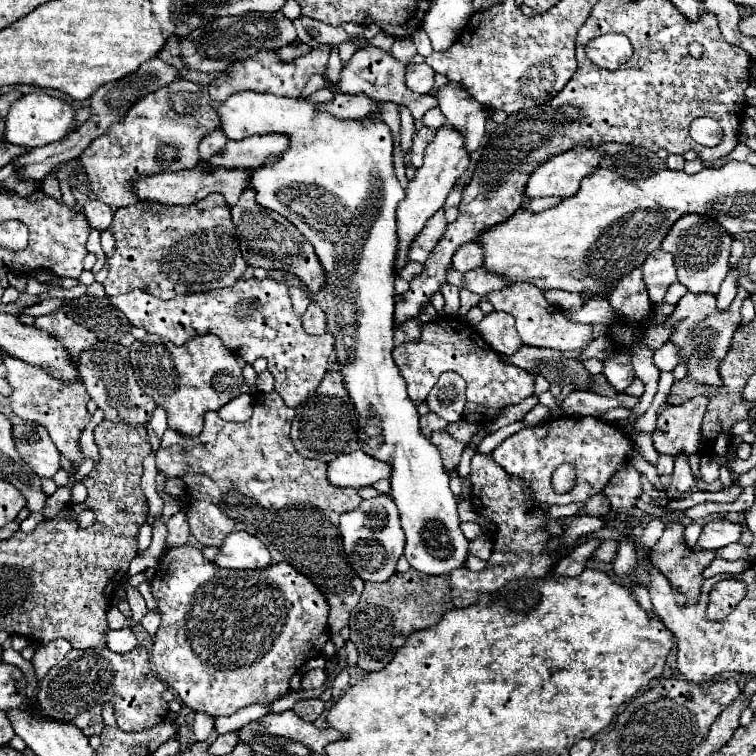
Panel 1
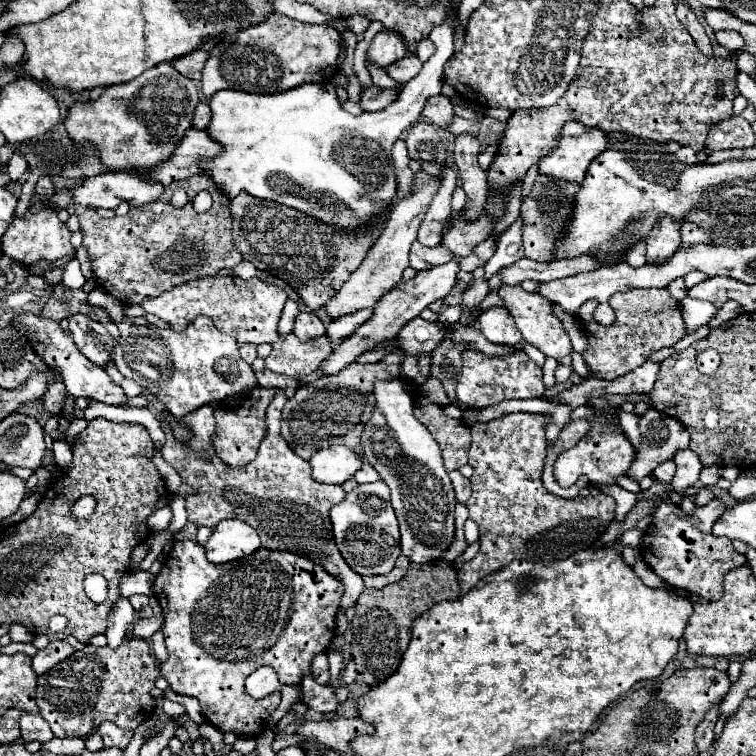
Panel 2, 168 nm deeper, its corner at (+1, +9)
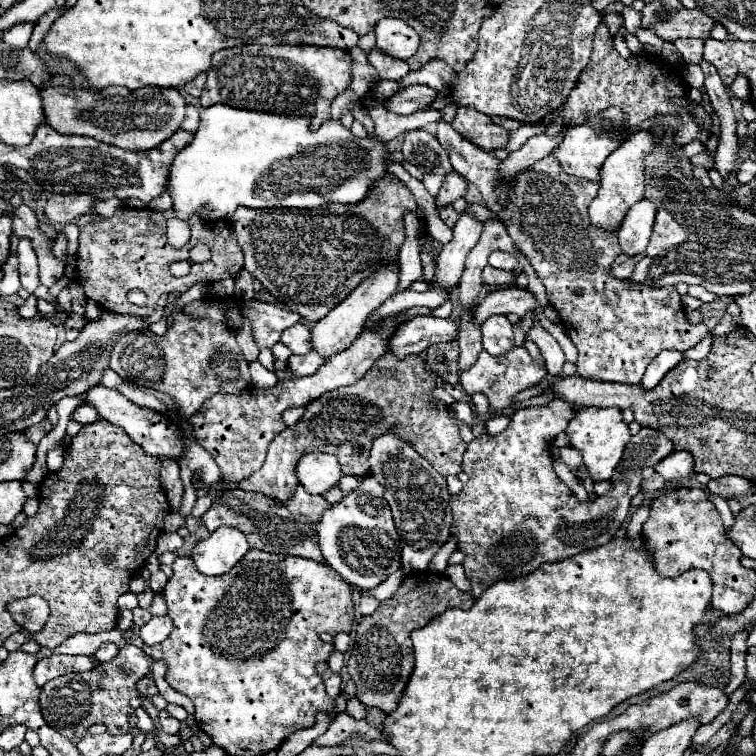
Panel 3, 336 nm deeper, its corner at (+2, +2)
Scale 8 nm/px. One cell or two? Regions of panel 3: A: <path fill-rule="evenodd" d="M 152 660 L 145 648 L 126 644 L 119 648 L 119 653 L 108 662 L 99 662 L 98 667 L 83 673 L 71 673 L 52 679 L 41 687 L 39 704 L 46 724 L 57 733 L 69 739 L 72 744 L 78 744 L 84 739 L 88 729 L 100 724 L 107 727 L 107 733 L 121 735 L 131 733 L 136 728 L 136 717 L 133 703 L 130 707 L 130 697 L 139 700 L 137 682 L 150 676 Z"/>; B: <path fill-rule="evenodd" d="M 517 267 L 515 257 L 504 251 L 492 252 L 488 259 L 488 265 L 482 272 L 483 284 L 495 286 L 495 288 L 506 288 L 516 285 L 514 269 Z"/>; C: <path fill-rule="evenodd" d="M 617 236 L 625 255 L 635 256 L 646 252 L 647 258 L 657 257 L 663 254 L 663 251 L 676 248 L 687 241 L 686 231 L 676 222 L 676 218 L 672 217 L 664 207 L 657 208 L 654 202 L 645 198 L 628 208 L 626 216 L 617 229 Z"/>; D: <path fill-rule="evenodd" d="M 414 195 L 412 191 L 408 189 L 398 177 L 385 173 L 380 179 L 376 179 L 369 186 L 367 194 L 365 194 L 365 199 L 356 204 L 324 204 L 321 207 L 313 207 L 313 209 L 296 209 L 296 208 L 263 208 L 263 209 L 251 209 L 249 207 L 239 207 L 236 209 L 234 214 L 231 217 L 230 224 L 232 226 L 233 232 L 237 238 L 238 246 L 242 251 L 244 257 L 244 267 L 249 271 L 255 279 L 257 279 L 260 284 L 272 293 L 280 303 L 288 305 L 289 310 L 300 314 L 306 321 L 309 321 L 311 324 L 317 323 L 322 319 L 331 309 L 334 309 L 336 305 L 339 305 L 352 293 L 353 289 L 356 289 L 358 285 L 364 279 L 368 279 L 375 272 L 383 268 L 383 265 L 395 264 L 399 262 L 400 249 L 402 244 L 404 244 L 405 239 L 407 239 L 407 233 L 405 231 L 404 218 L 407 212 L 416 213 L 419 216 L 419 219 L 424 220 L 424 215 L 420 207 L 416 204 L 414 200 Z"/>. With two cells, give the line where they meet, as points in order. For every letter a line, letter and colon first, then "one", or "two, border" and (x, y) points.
A: one
B: two, border (488, 264), (501, 267), (513, 270)
C: two, border (657, 208), (651, 234), (645, 248), (646, 251)
D: one

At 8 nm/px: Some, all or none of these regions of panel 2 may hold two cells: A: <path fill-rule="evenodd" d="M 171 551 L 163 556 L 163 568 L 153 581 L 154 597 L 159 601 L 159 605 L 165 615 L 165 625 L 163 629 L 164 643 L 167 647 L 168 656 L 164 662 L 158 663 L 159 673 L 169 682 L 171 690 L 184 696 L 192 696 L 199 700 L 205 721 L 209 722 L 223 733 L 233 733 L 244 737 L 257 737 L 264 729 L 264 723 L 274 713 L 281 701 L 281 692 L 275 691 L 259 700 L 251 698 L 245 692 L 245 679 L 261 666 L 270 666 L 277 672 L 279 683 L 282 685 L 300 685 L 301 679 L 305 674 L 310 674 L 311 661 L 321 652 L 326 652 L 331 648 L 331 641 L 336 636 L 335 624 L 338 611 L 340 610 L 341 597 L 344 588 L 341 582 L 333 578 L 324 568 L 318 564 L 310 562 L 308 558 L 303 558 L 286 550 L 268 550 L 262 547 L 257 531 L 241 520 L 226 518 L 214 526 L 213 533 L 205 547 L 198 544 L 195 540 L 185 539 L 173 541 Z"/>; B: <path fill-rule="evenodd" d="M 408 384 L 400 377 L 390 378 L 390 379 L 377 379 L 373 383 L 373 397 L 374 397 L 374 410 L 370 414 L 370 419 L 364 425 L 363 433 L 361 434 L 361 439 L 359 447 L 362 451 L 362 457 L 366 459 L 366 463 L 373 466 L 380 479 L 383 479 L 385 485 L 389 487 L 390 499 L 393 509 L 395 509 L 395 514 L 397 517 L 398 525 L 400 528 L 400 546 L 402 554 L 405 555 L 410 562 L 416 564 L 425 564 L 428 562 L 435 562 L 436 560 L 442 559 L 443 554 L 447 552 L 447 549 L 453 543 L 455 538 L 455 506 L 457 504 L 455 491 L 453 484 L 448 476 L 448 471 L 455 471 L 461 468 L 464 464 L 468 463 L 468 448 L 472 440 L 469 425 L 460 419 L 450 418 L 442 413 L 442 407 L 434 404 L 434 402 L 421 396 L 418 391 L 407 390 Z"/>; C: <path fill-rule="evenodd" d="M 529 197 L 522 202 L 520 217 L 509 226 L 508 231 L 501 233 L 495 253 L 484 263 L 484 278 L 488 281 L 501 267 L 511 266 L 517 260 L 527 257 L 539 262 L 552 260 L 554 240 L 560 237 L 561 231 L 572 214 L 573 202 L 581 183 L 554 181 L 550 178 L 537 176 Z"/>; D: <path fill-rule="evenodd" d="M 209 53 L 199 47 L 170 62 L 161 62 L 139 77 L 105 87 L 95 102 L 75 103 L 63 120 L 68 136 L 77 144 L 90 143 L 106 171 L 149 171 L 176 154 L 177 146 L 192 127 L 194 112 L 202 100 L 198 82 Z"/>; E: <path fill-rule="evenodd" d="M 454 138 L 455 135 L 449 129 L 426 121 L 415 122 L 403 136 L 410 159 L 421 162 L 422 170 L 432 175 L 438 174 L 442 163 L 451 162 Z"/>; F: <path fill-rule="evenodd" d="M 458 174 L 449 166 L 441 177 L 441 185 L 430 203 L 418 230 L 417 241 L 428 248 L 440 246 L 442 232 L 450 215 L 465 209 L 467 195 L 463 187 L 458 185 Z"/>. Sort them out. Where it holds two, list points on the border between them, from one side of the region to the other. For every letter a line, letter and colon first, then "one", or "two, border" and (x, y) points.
A: two, border (204, 547), (205, 556), (213, 563), (236, 560), (247, 556), (261, 547)
B: two, border (414, 392), (413, 413), (438, 443), (442, 462), (448, 470)
C: two, border (520, 217), (521, 240), (525, 256)
D: two, border (170, 62), (177, 70), (197, 83)
E: one
F: two, border (457, 184), (451, 195), (451, 210), (453, 213)

